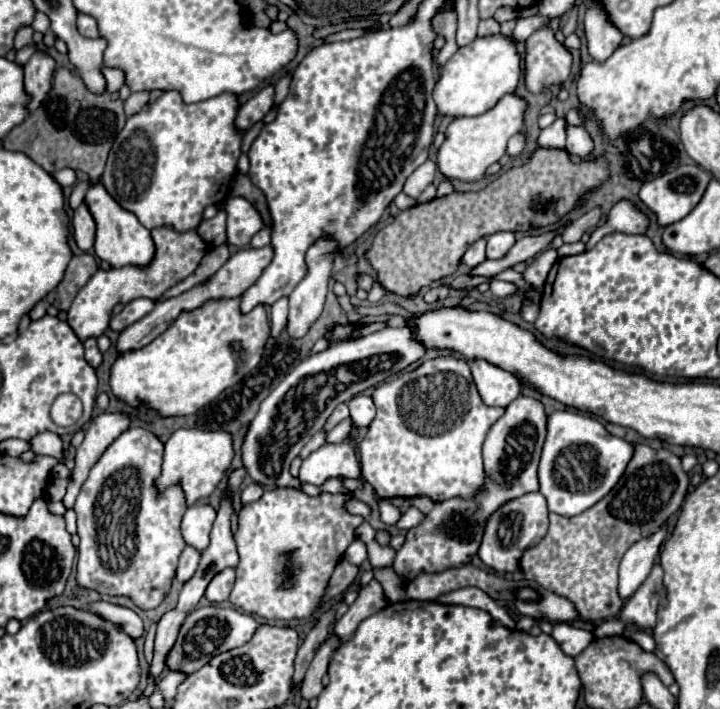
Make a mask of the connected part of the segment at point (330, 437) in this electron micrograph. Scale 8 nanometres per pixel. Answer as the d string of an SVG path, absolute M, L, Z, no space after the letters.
M347 418L347 420L339 422L339 424L327 434L327 442L329 442L329 444L339 444L339 442L343 442L343 440L351 434L351 430L353 430L353 424L351 424L351 420Z

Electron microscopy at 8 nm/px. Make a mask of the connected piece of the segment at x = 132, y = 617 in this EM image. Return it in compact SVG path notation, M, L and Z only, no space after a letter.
M93 602L89 606L89 612L117 624L117 628L121 628L125 634L129 634L131 638L139 638L143 634L143 622L141 618L129 610L129 608L123 608L123 606L115 606L115 604L109 604L109 602Z

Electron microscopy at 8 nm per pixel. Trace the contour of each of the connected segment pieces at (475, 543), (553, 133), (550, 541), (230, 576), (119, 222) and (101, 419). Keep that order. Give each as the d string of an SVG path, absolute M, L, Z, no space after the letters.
M519 396L507 406L505 416L491 426L483 444L483 462L487 476L481 492L477 492L473 500L461 500L455 496L453 500L435 504L431 514L427 514L419 526L407 530L405 544L395 556L395 572L405 582L415 580L421 572L433 574L469 564L481 546L481 536L489 516L501 508L501 504L539 490L537 464L545 442L545 424L547 414L543 410L543 404L535 398Z
M557 118L549 128L541 130L539 134L539 146L541 148L565 148L565 118Z
M635 444L635 454L623 478L603 500L573 518L549 514L547 536L535 548L527 548L521 556L525 578L575 602L585 620L615 618L623 606L623 600L617 594L617 568L621 556L631 544L657 532L667 518L679 510L687 494L687 480L689 476L683 472L681 460L675 454L665 448L653 450L645 444Z
M227 568L223 572L219 572L211 584L207 586L207 592L205 592L205 598L213 604L219 604L219 602L225 602L231 594L231 588L233 588L233 582L235 582L235 570L233 568Z
M93 184L85 196L85 204L89 206L95 222L97 222L97 236L95 236L95 256L109 262L113 268L121 266L139 266L145 268L151 264L155 256L155 244L151 232L137 220L135 214L123 210L101 184Z
M101 412L97 418L91 420L89 428L85 430L85 440L77 448L75 468L73 468L73 472L69 476L67 492L63 496L63 506L67 510L73 508L75 498L77 498L77 494L81 490L81 484L87 480L87 474L93 468L93 464L101 458L105 448L123 430L129 428L129 424L131 424L131 420L129 420L127 414L109 414L109 412Z

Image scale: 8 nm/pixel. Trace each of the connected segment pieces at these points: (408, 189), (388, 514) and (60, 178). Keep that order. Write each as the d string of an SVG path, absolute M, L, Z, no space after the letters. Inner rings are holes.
M431 160L424 162L405 182L403 192L411 198L419 198L419 194L432 184L437 172L437 165Z
M382 500L378 504L378 510L381 520L388 525L396 524L397 520L401 518L401 510L387 500Z
M63 168L63 170L55 172L55 174L53 174L53 178L55 178L61 186L73 186L77 176L75 176L75 170L73 170L73 168Z

